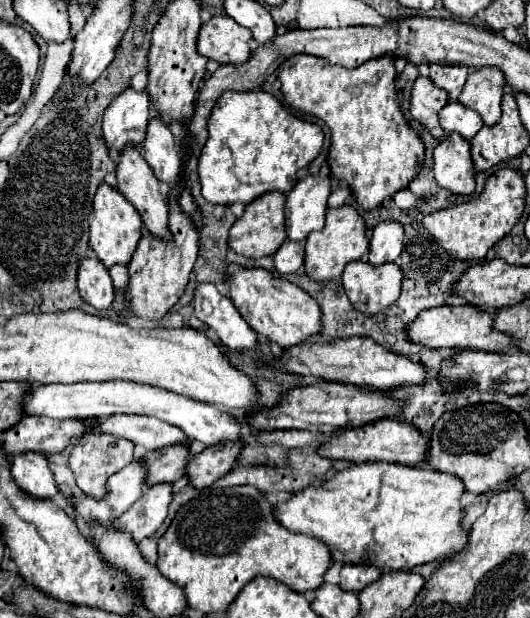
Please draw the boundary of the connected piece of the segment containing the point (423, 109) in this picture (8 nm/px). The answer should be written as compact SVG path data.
M418 76L412 88L412 116L424 124L436 140L444 140L444 130L438 122L438 112L448 104L448 92L434 86L426 76Z

